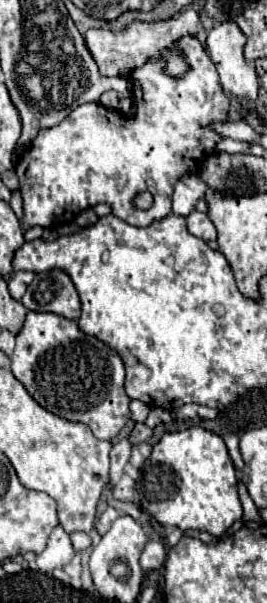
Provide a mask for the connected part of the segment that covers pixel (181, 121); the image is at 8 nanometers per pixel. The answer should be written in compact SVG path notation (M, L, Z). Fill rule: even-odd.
M184 37L176 45L184 51L190 71L180 79L172 79L164 75L162 61L150 61L144 67L136 69L134 71L134 105L138 107L136 117L126 119L122 113L106 109L100 103L84 103L76 107L62 123L48 129L40 129L30 149L22 155L22 159L16 165L16 175L20 179L20 193L24 201L22 217L24 231L28 231L30 227L56 229L60 225L74 221L82 211L98 203L110 203L112 213L134 227L146 227L152 221L164 219L170 213L170 197L174 183L186 171L196 173L202 161L210 153L214 153L214 145L220 137L210 129L210 123L226 121L228 115L228 97L220 89L216 67L202 49L200 41L196 37ZM144 191L152 193L154 197L152 207L136 209L132 201Z

